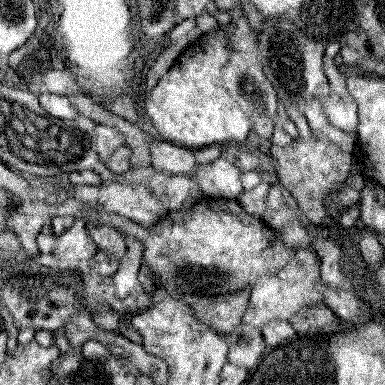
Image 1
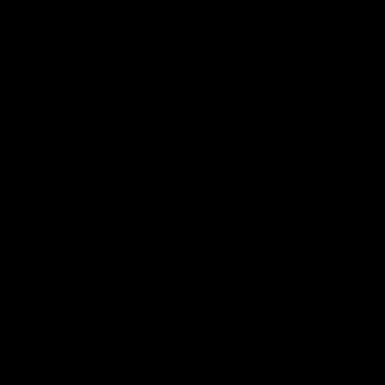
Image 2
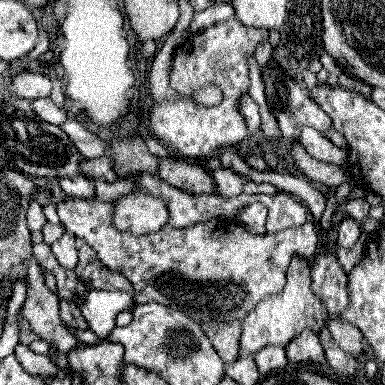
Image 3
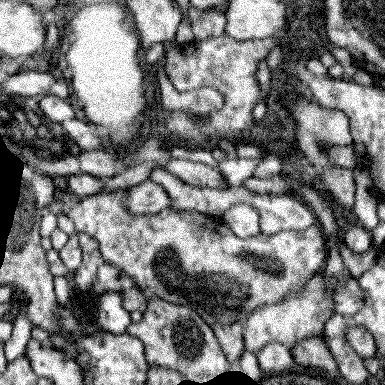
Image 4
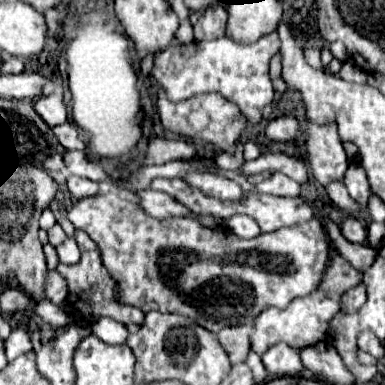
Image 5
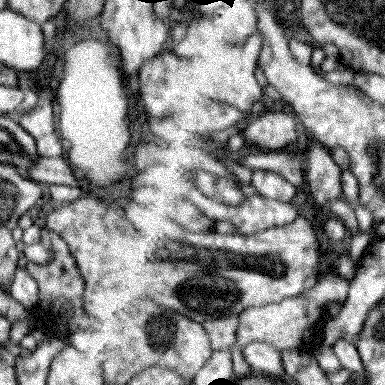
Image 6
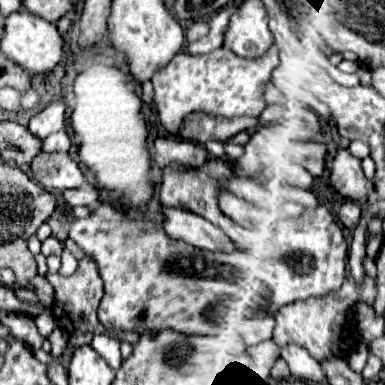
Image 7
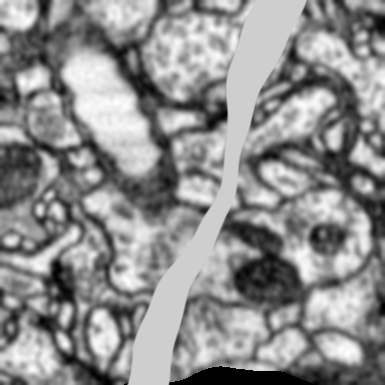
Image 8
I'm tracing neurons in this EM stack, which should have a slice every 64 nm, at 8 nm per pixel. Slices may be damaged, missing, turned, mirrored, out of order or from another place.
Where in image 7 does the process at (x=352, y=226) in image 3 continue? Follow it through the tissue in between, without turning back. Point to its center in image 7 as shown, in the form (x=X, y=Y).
(x=351, y=214)

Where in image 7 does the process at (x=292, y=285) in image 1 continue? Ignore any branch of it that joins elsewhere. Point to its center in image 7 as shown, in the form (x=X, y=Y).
(x=318, y=325)

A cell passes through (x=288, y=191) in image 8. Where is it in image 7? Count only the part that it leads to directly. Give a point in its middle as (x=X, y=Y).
(x=240, y=212)

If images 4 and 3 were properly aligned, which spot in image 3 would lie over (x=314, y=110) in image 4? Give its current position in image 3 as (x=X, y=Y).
(x=303, y=112)

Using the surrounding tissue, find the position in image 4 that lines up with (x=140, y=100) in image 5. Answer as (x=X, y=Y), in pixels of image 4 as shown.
(x=148, y=96)

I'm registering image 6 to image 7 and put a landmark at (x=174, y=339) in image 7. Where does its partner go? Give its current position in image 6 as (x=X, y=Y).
(x=160, y=316)

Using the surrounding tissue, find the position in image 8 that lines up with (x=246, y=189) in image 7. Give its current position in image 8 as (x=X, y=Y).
(x=268, y=149)

